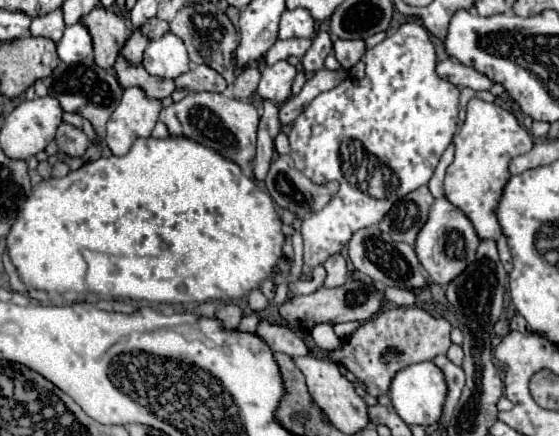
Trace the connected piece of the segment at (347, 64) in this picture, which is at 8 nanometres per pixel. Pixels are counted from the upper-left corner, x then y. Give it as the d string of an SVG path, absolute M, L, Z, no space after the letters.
M336 39L334 41L334 53L336 53L336 59L340 61L340 65L344 69L352 69L364 55L366 51L366 43L364 41L346 41L346 39Z

